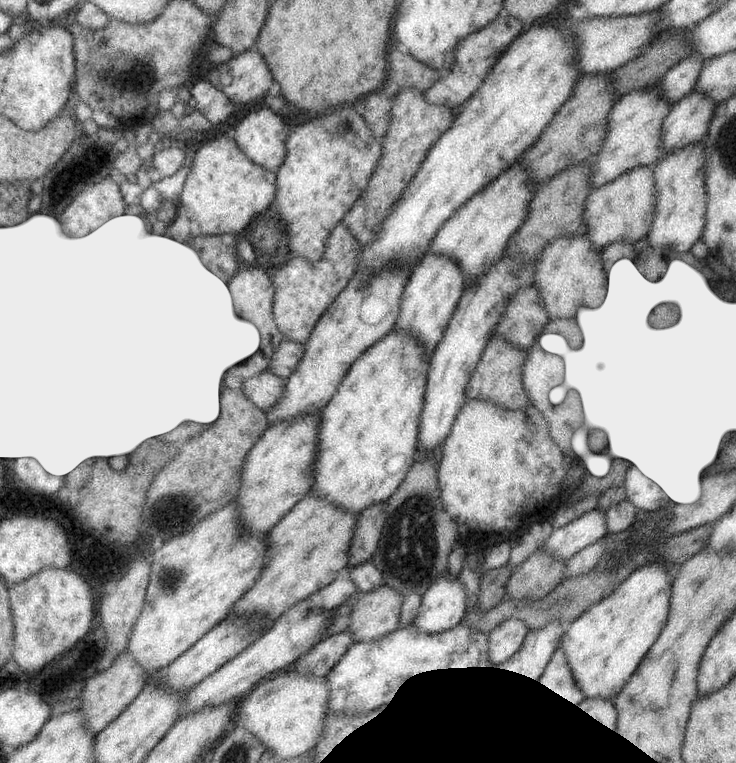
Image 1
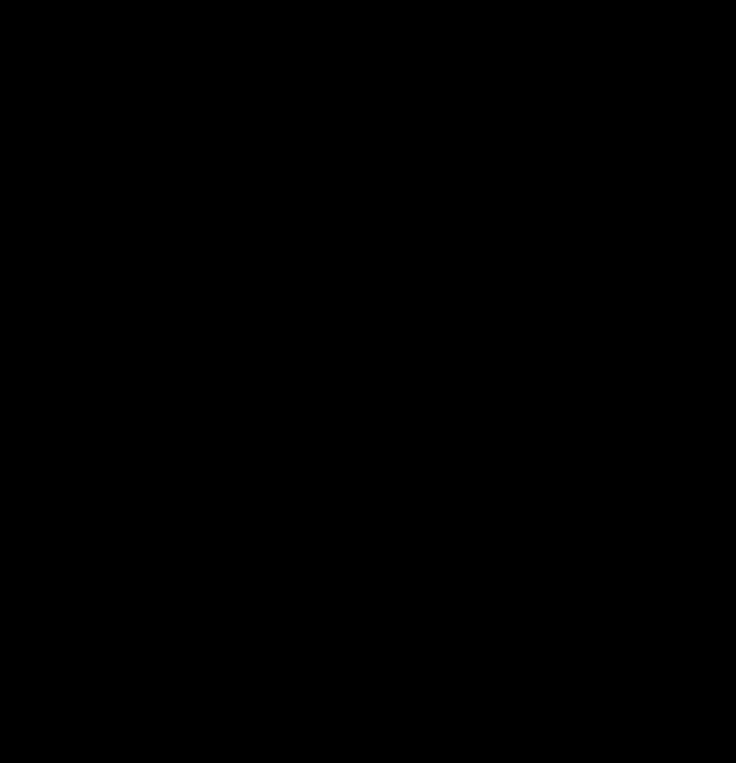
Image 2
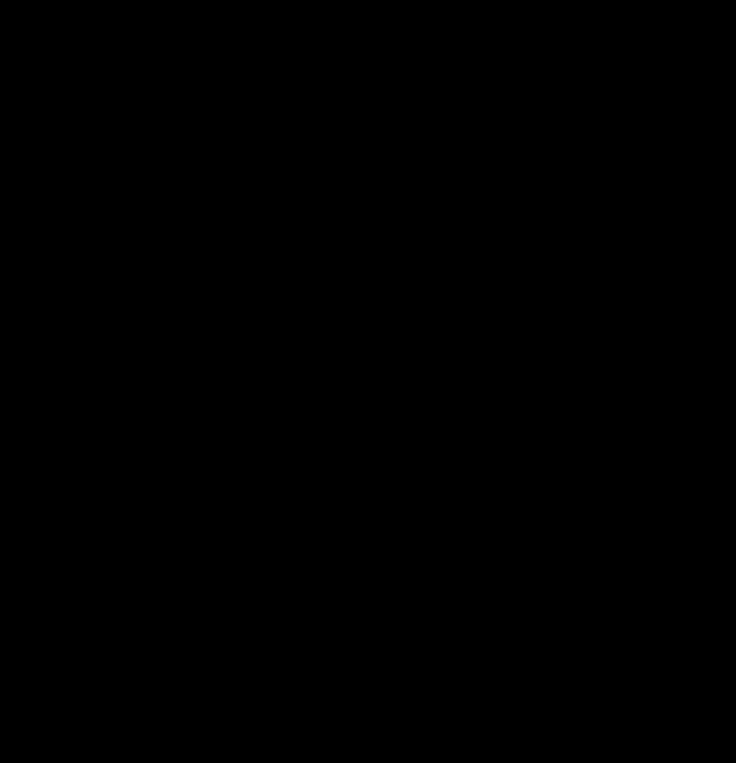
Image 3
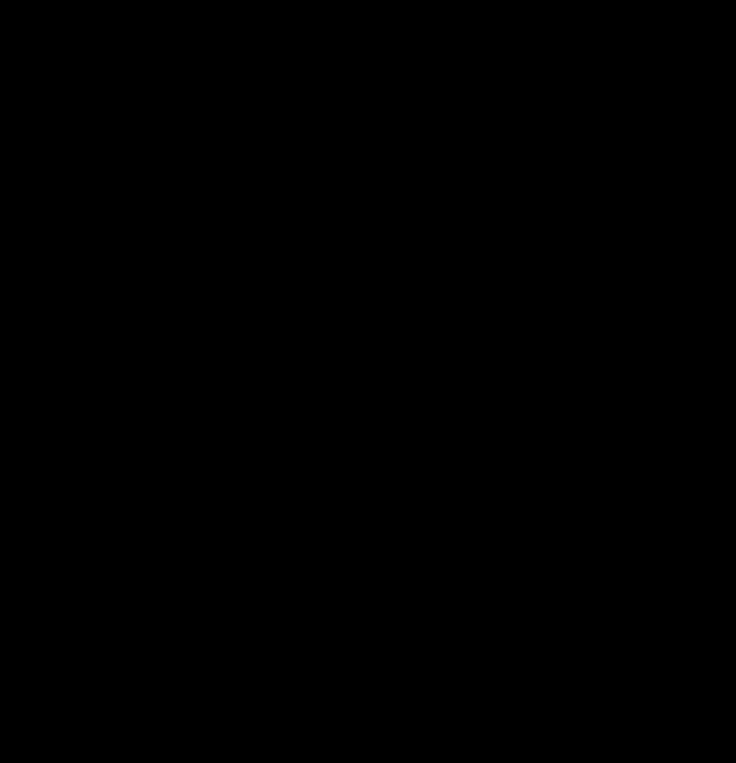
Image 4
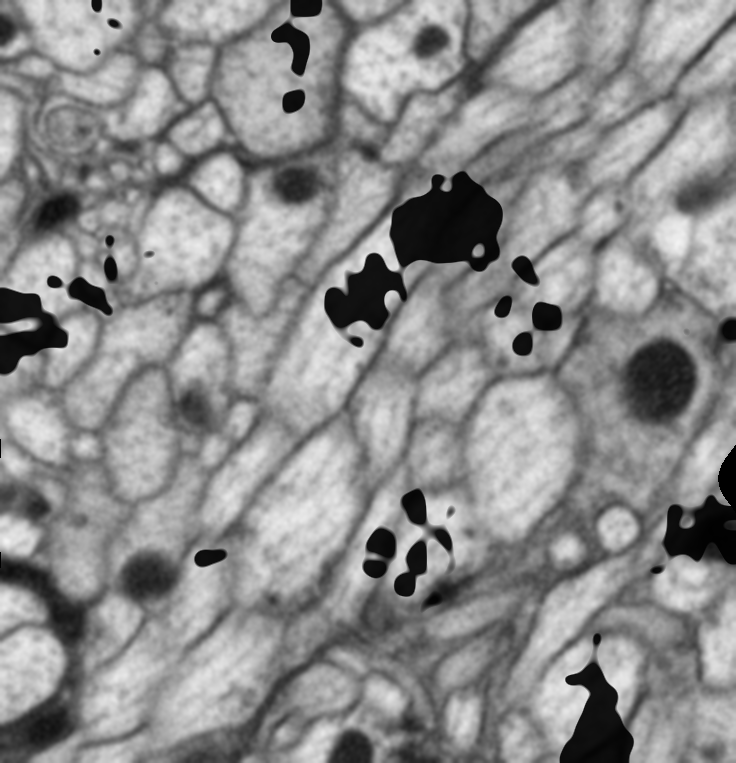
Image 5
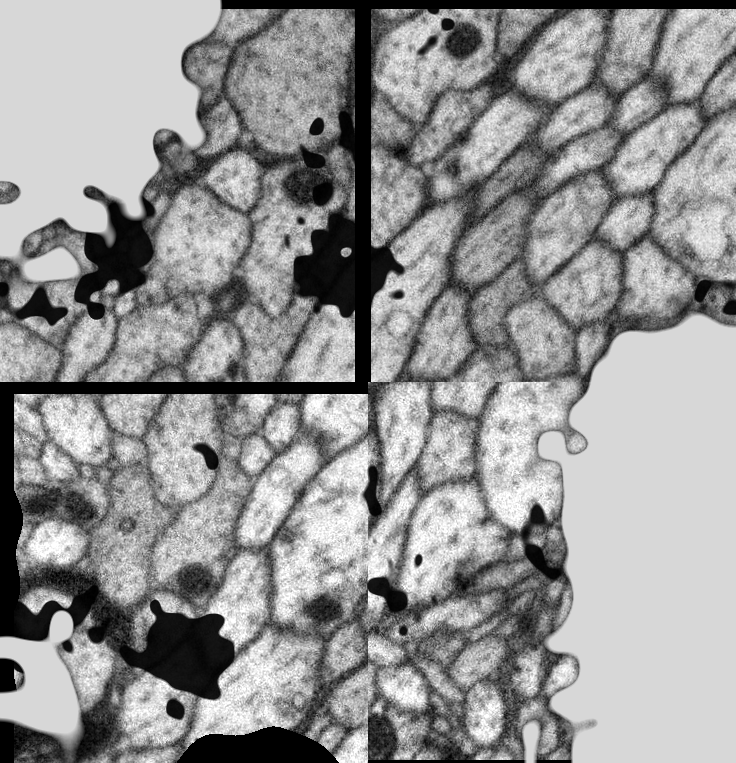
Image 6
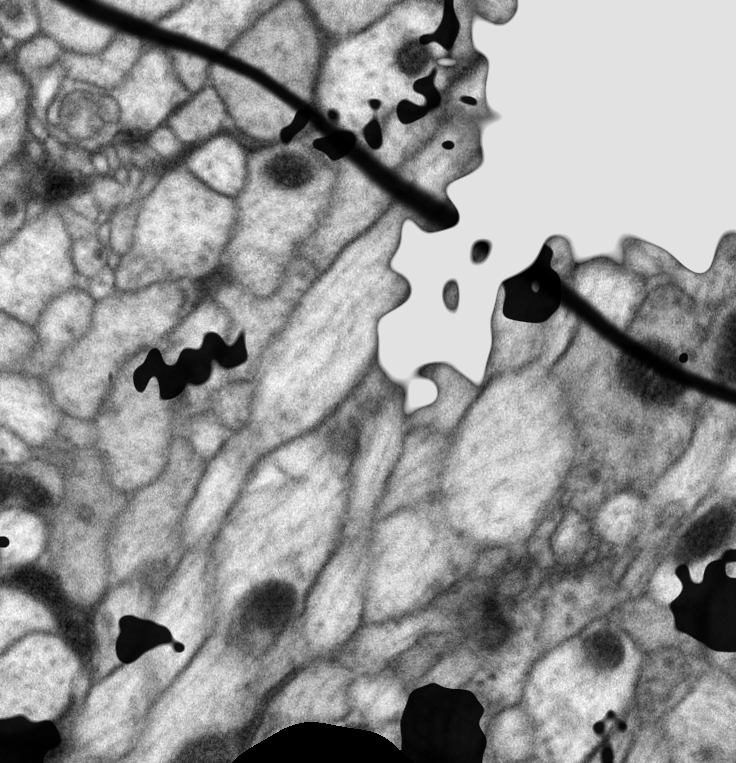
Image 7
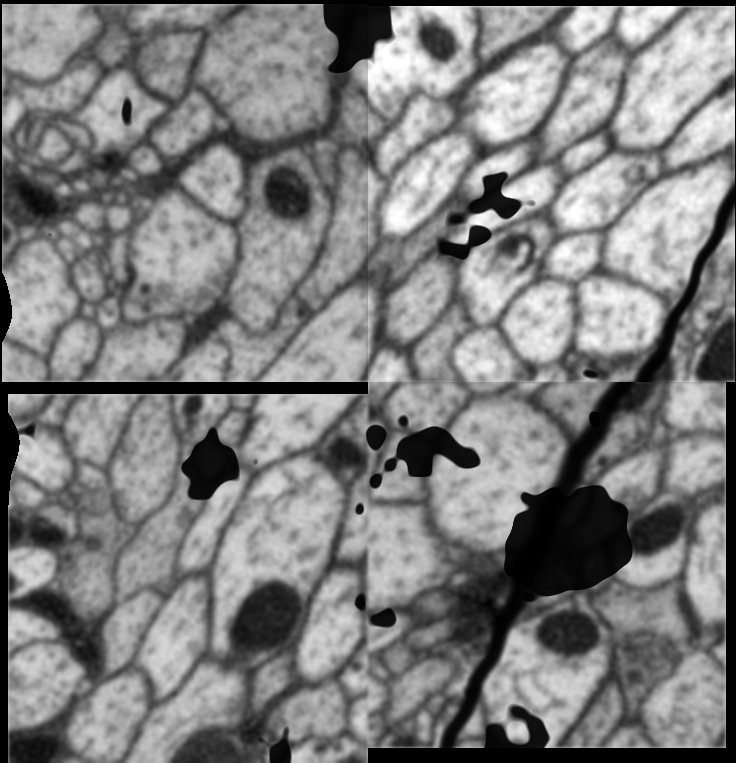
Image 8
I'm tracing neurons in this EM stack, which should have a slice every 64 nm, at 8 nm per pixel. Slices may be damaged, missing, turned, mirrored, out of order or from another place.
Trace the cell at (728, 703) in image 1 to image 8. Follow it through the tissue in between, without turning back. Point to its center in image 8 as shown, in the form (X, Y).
(685, 716)

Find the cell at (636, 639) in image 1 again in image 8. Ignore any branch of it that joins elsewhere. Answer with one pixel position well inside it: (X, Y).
(534, 680)

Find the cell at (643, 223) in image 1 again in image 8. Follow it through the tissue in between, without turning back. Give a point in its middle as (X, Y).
(537, 324)

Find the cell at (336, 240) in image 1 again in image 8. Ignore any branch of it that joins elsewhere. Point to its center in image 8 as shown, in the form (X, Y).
(253, 354)

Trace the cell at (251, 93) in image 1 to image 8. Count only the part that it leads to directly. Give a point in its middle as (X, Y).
(190, 124)

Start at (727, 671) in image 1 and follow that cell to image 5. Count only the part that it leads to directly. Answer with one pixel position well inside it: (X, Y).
(726, 640)

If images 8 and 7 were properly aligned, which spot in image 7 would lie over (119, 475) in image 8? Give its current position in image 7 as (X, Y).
(101, 435)

